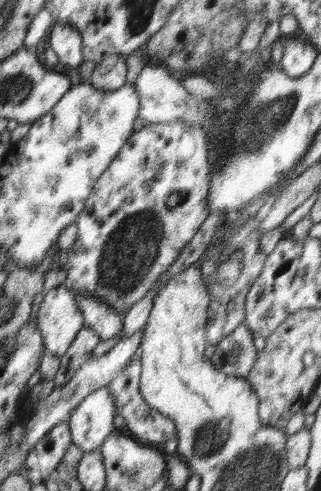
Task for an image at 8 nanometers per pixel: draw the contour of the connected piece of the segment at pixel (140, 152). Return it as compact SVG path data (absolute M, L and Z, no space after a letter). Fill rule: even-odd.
M183 122L173 124L148 124L133 133L97 179L84 209L74 221L77 226L77 241L68 253L67 277L64 286L76 296L77 293L92 295L108 303L118 313L133 307L156 285L156 279L179 258L189 246L193 235L210 214L208 210L209 149L207 131L201 126L187 126ZM171 193L180 193L181 199L173 208L167 206Z

